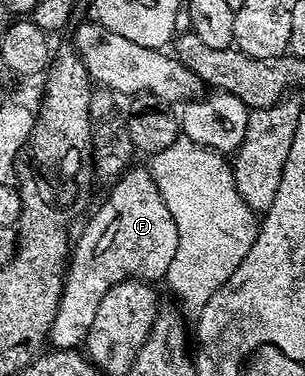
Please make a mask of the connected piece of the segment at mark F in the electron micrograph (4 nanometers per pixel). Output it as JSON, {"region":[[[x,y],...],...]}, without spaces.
{"region":[[[150,169],[130,170],[112,185],[116,186],[108,192],[99,211],[88,220],[79,239],[76,242],[74,239],[73,249],[69,254],[67,278],[63,282],[63,295],[49,335],[50,345],[54,349],[73,350],[86,343],[89,328],[93,328],[93,316],[97,316],[97,308],[101,300],[105,300],[105,292],[109,292],[109,288],[128,280],[158,283],[158,278],[159,281],[166,279],[169,264],[173,264],[173,255],[177,252],[177,224],[173,224],[173,216],[169,216],[169,208],[165,208],[165,200],[161,200],[161,192],[151,179]]]}

